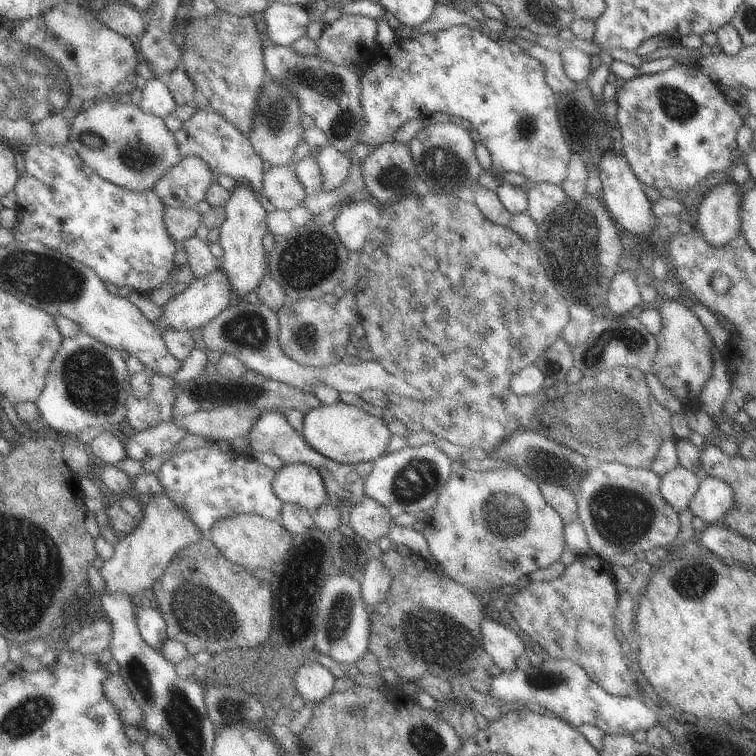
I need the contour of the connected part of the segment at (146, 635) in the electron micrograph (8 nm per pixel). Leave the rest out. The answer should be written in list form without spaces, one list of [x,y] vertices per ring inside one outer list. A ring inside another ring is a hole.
[[[140,607],[136,624],[142,640],[161,652],[162,644],[169,639],[168,627],[161,612],[156,608]]]

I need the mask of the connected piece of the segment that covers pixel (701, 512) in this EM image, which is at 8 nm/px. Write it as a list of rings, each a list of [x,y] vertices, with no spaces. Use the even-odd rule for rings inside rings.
[[[706,477],[701,480],[689,509],[707,525],[716,525],[724,519],[726,512],[731,510],[732,506],[734,506],[732,486],[718,478]]]

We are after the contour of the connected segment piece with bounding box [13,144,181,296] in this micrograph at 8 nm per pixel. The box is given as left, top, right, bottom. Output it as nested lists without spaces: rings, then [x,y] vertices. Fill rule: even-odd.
[[[38,144],[25,150],[24,155],[26,172],[15,186],[18,224],[13,234],[16,242],[44,242],[48,248],[54,248],[88,266],[102,283],[112,282],[118,288],[132,286],[134,291],[146,296],[166,286],[163,284],[171,282],[171,276],[180,271],[181,267],[174,262],[177,244],[164,225],[166,205],[154,190],[138,193],[104,180],[69,145]]]

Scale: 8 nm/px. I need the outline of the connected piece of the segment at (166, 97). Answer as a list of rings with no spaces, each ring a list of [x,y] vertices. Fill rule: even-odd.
[[[151,79],[147,82],[146,88],[142,92],[139,108],[143,112],[158,116],[159,118],[173,115],[177,105],[164,79]]]

